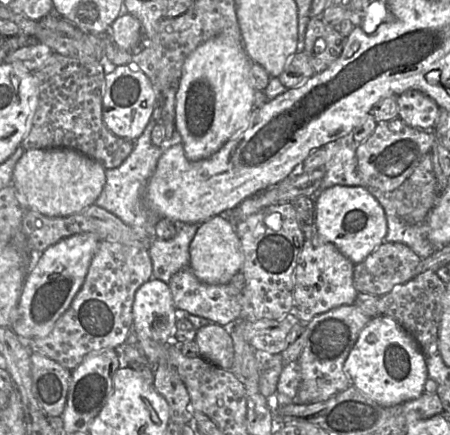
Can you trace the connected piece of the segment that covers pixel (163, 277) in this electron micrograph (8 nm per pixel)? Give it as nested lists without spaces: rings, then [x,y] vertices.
[[[180,223],[174,238],[163,240],[153,237],[150,241],[149,255],[152,260],[153,278],[169,284],[172,276],[181,269],[189,267],[189,249],[199,224]]]

